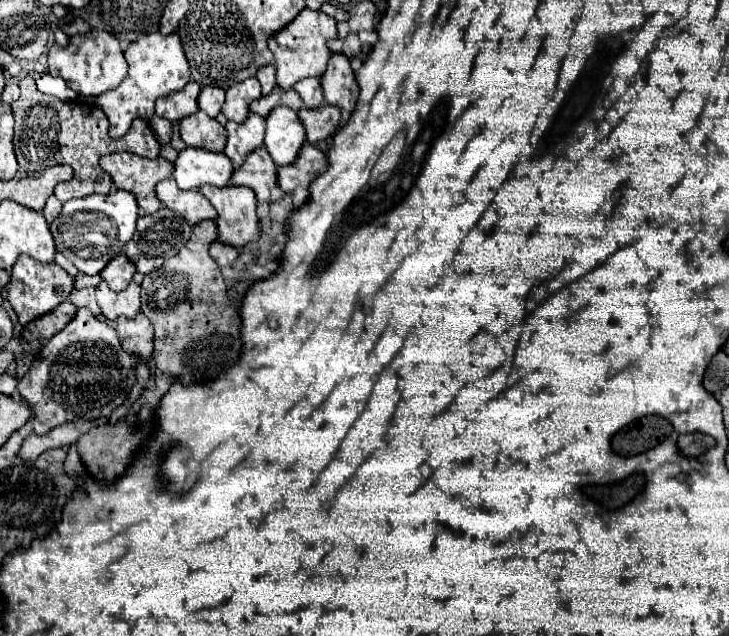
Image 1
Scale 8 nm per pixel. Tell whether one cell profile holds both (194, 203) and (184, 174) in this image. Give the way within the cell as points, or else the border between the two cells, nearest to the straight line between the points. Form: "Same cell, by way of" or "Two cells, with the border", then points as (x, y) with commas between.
Two cells, with the border (173, 178), (173, 180), (176, 180), (178, 187), (180, 189), (183, 189), (184, 191), (200, 190)

